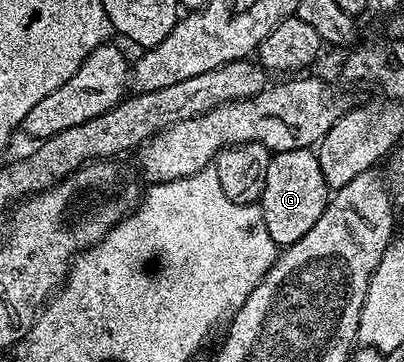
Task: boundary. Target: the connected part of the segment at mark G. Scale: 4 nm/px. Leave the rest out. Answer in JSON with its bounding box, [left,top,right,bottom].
[259,148,331,246]

